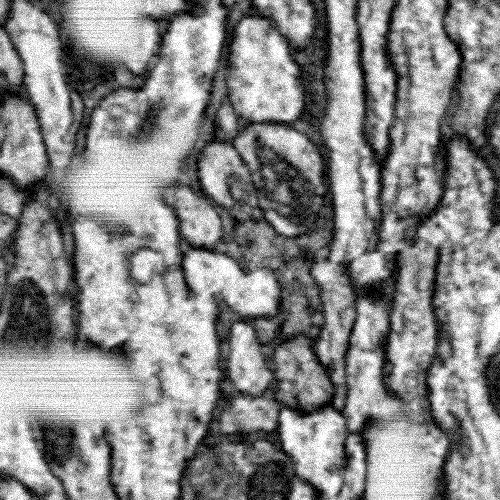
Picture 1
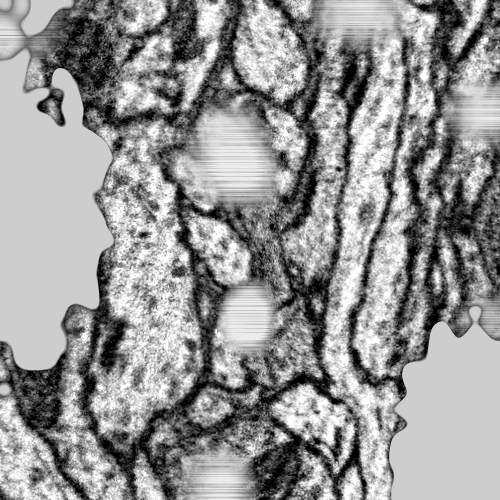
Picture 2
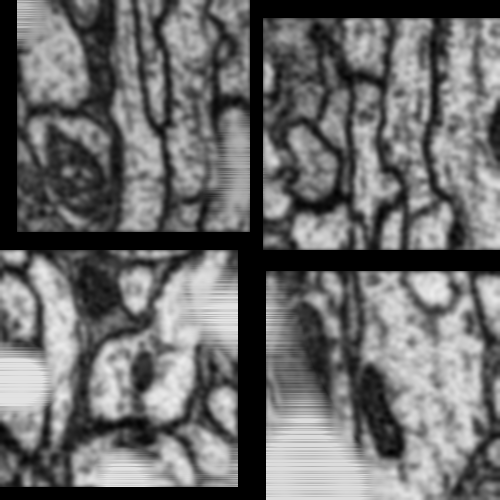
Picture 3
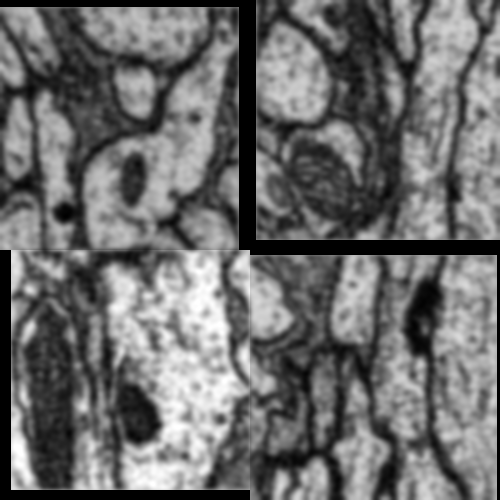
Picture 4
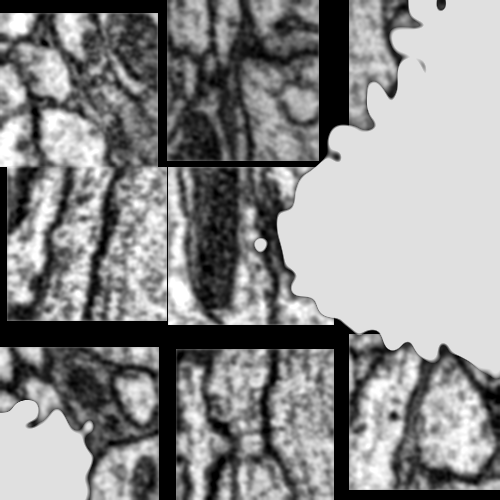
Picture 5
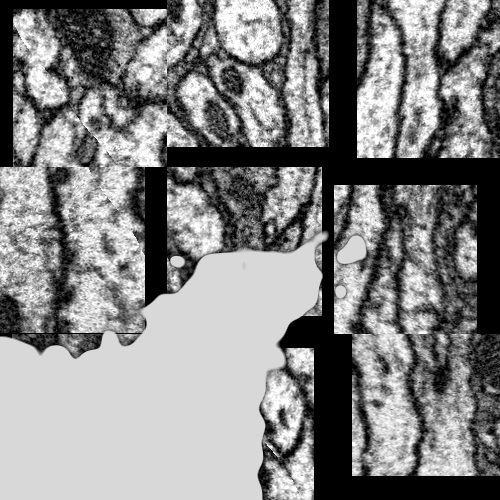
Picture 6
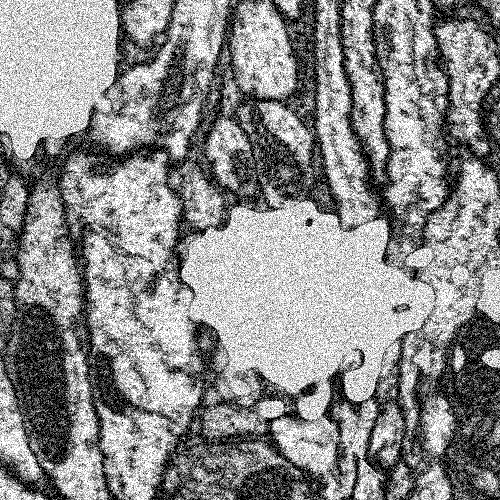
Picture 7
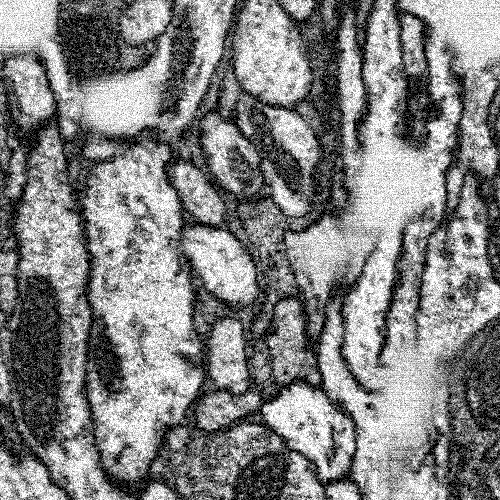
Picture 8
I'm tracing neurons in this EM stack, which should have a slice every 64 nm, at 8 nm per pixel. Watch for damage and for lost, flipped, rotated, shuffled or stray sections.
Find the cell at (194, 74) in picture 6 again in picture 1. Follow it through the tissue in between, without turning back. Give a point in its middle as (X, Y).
(224, 176)

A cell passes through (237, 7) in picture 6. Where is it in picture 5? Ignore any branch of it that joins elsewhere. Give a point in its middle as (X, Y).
(454, 432)

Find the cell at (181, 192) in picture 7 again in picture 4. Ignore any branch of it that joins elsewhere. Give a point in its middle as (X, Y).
(212, 235)

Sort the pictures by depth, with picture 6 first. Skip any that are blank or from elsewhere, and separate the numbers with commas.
6, 2, 8, 7, 1, 3, 5, 4

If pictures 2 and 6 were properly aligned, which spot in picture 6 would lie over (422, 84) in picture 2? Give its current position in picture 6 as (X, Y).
(424, 67)

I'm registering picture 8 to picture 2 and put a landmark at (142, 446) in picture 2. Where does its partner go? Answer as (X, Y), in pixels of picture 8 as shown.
(147, 448)

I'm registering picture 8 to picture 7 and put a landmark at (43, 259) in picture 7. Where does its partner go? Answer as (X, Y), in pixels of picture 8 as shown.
(48, 233)

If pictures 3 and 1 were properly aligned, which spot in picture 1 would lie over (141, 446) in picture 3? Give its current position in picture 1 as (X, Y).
(134, 217)

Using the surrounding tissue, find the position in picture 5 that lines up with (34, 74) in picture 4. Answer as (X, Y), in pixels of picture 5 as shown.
(35, 388)

